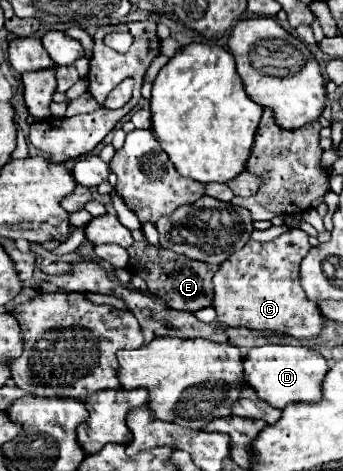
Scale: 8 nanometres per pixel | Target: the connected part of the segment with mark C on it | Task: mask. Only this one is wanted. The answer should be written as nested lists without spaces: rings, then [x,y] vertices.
[[[292,228],[264,244],[250,240],[242,250],[228,256],[228,260],[220,264],[218,272],[212,278],[212,282],[214,282],[212,306],[218,314],[218,322],[224,326],[244,326],[250,330],[278,332],[278,334],[288,334],[288,336],[304,338],[304,340],[318,336],[320,330],[324,328],[324,316],[320,314],[318,304],[310,302],[306,298],[302,284],[300,284],[300,260],[308,254],[308,250],[310,250],[308,234],[300,228]]]

